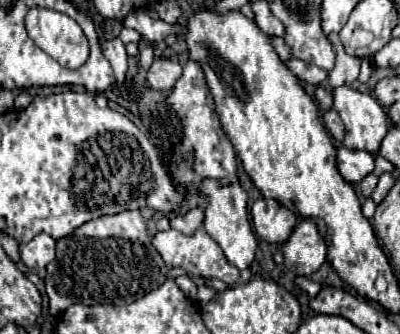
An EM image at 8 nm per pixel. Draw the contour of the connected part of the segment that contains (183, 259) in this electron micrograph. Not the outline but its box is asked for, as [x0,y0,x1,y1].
[151,229,239,285]

